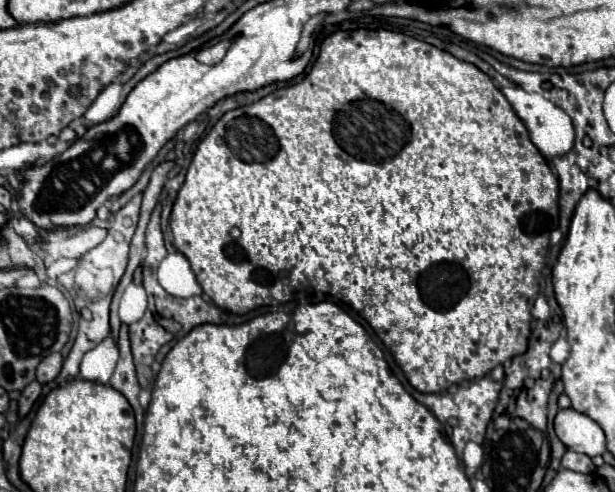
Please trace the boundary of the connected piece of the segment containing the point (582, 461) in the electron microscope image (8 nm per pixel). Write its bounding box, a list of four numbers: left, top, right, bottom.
[562,449,596,473]

